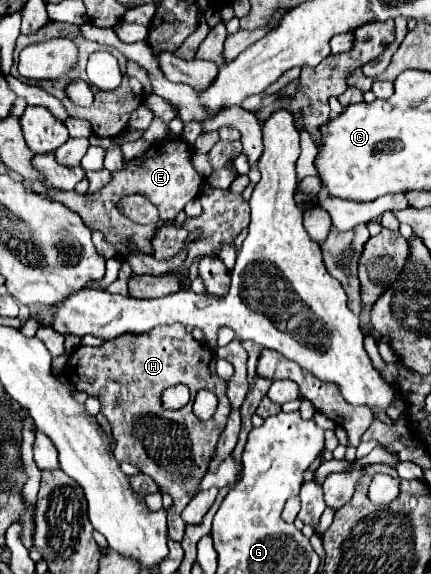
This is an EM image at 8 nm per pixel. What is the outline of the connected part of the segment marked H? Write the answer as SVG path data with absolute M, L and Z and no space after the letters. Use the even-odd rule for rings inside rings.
M172 323L142 335L120 335L102 347L78 347L66 363L66 375L76 389L100 399L100 413L108 419L116 439L116 461L136 465L158 483L162 493L172 495L174 509L168 513L168 531L174 541L182 541L184 521L180 513L198 493L198 481L208 469L208 461L232 411L226 397L228 383L216 375L214 351L186 333L186 327ZM178 383L188 385L190 403L182 409L164 409L162 391ZM198 389L210 389L218 397L218 409L208 421L200 421L192 413Z

